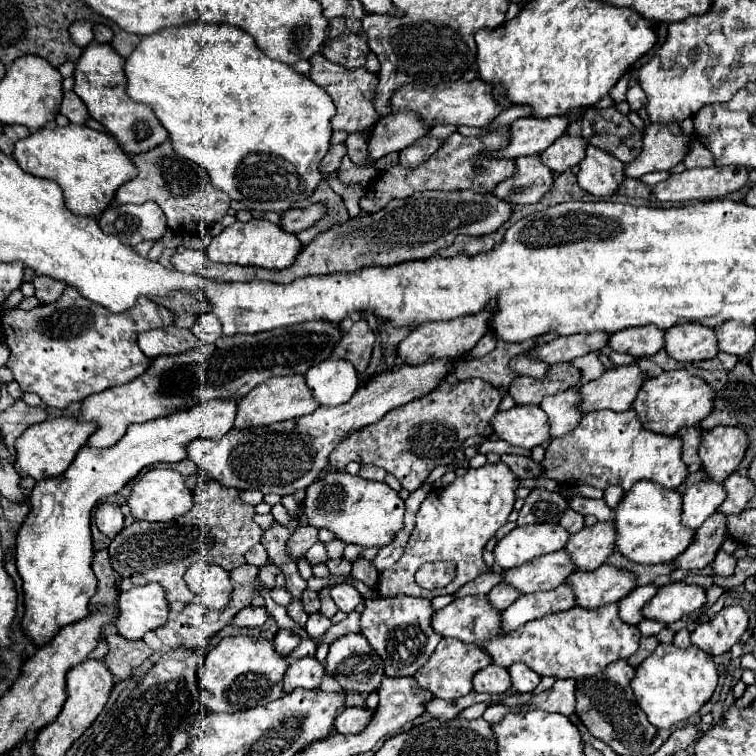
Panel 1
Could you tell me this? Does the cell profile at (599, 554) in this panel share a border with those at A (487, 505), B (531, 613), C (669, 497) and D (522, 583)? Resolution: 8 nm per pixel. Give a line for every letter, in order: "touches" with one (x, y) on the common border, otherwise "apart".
A: apart
B: apart
C: touches (615, 533)
D: touches (570, 558)

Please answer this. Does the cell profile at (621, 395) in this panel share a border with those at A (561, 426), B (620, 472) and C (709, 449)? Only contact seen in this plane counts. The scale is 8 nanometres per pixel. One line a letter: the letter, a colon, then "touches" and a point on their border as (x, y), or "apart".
A: touches (581, 401)
B: touches (609, 409)
C: apart

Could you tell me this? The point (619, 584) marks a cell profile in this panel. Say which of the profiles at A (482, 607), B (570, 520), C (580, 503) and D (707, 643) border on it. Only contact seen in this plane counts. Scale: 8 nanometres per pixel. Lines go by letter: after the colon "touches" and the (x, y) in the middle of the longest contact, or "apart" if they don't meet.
A: touches (596, 607)
B: apart
C: apart
D: apart

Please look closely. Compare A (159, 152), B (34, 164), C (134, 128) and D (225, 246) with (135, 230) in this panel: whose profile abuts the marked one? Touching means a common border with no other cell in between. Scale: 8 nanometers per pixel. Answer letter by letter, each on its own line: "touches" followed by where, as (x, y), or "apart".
A: touches (145, 202)
B: touches (106, 207)
C: apart
D: apart

